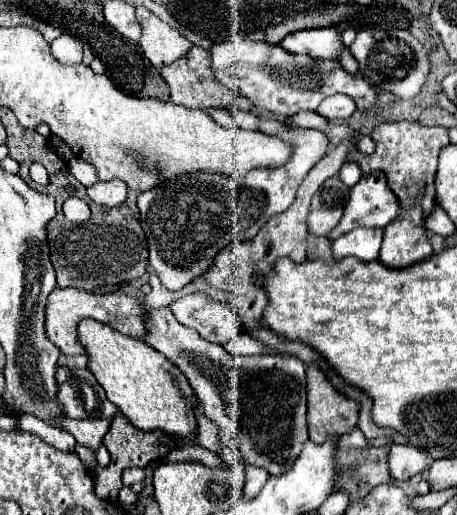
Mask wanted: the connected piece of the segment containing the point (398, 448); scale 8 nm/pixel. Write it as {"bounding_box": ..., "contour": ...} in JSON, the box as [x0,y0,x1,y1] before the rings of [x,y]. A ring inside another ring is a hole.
{"bounding_box":[388,444,432,480],"contour":[[[392,444],[388,452],[388,468],[394,480],[408,480],[430,466],[430,462],[432,458],[428,458],[414,446]]]}

